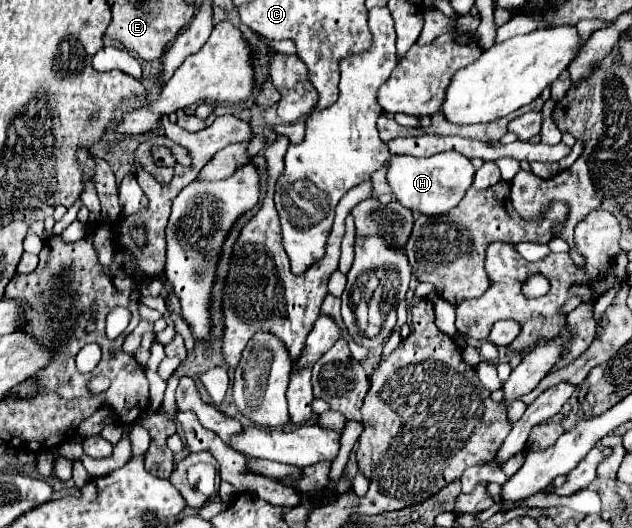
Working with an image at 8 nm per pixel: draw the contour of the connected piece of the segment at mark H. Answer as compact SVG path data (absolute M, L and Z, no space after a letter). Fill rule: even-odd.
M440 152L430 158L414 156L392 156L388 162L388 182L394 196L406 208L416 208L422 214L436 216L452 210L464 198L466 190L474 180L474 166L460 152Z

